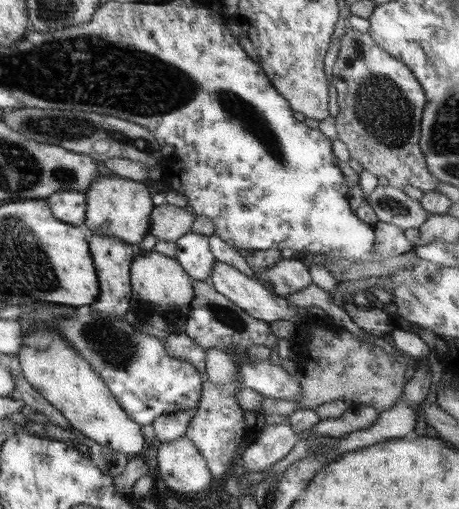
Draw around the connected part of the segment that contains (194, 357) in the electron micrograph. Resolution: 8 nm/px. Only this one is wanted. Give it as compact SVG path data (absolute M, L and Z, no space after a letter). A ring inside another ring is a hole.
M171 331L163 341L169 355L183 359L200 370L205 370L207 350L197 345L197 342L193 341L185 331Z

